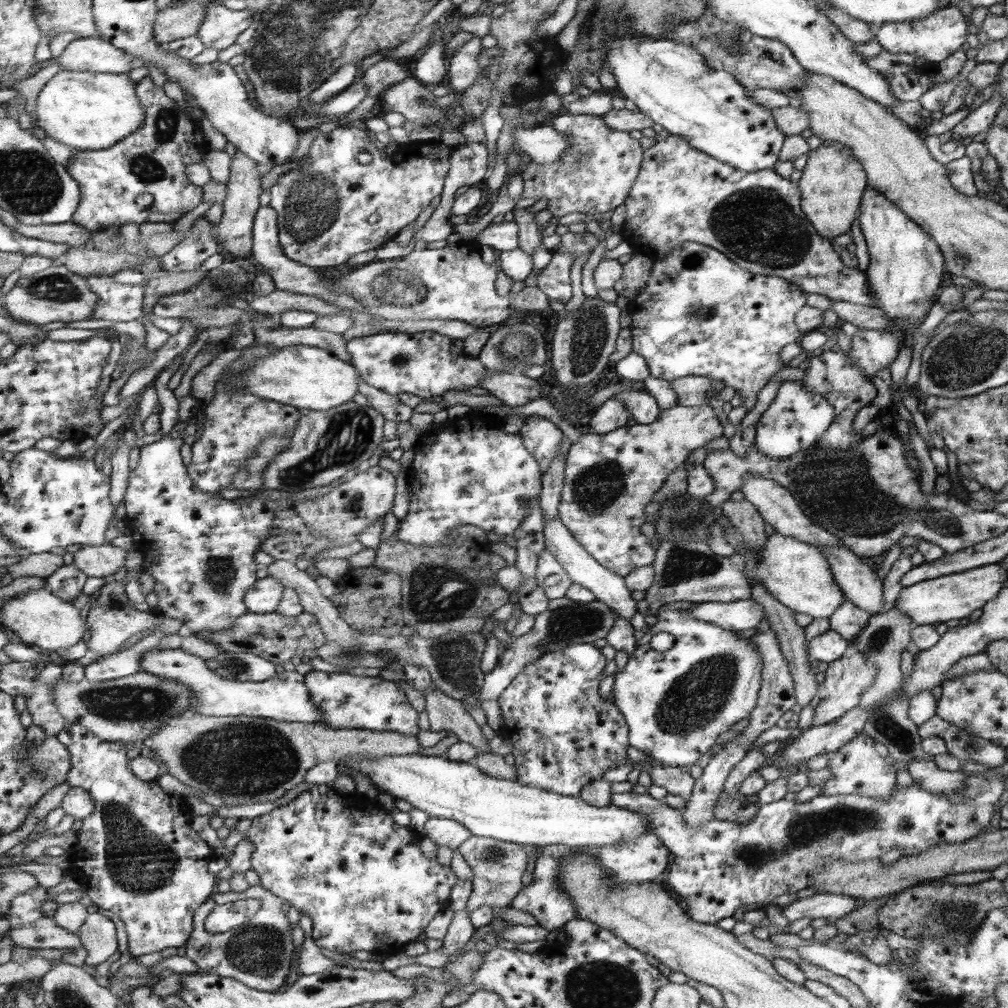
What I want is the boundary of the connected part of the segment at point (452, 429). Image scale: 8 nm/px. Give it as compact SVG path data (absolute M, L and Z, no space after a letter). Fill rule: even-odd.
M462 418L449 420L442 422L440 428L437 431L428 431L427 433L422 433L420 439L417 443L417 449L414 450L414 460L411 464L410 475L409 475L409 511L408 514L399 521L398 530L396 530L398 538L404 542L409 542L410 544L415 544L416 546L434 546L440 543L447 543L447 538L449 537L449 532L457 526L462 526L465 524L471 524L472 526L478 526L482 530L490 531L493 530L499 535L513 535L520 529L522 522L524 522L526 516L528 516L529 504L535 501L541 494L542 490L542 470L540 469L540 463L537 461L535 455L527 449L524 443L524 439L520 434L510 434L506 433L500 425L498 430L494 428L472 428L472 436L474 438L468 438L468 422L462 420Z

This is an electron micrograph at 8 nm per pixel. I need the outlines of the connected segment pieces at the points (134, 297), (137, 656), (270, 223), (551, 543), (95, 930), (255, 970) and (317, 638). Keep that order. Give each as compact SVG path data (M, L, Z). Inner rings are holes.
M90 276L87 278L90 290L98 296L96 308L92 311L91 318L94 320L110 320L110 322L128 322L128 320L140 319L142 314L142 298L144 288L140 285L118 284L112 280L113 276Z
M149 634L127 650L100 657L88 664L85 668L85 678L91 682L103 682L134 675L140 671L142 655L158 644L156 634Z
M268 205L262 206L257 211L256 220L253 222L253 248L250 254L251 261L255 264L259 272L268 274L278 290L293 292L294 294L305 294L317 296L338 306L358 311L359 313L371 314L371 310L360 304L355 296L347 292L337 292L334 287L336 279L324 276L322 272L316 272L311 267L299 264L295 260L290 260L282 250L279 243L279 228L277 225L277 213Z
M553 516L543 530L545 538L545 551L556 557L556 560L564 567L574 583L583 586L595 594L596 600L610 606L626 622L634 617L637 604L632 597L632 591L625 585L625 577L618 576L615 572L602 566L573 536L570 529L558 518Z
M91 909L85 924L78 932L81 946L87 952L86 967L106 962L112 954L118 952L116 924L97 910Z
M261 885L249 887L245 892L226 892L226 894L214 894L209 901L196 910L196 916L193 918L192 936L186 941L186 956L198 966L200 970L206 973L216 973L226 978L237 979L238 982L245 983L246 986L254 990L276 992L284 989L284 982L288 978L288 972L292 968L292 934L290 934L290 922L282 910L282 898L278 898L272 891L266 890ZM238 900L260 900L261 909L248 921L240 926L222 933L212 933L205 929L205 921L217 905L225 905L227 902ZM208 948L208 953L202 956L202 950Z
M302 611L298 616L282 616L276 614L252 614L248 612L230 623L222 630L212 630L212 633L202 633L199 636L216 645L225 652L249 653L262 658L274 665L284 665L294 656L306 659L306 655L316 655L318 649L327 642L326 635L317 624L317 619L309 612Z

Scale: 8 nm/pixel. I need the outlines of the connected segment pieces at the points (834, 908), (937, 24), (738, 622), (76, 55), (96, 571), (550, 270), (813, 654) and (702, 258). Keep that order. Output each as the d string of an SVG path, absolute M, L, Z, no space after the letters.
M818 893L810 898L797 898L792 904L781 906L782 914L790 921L798 918L844 918L857 908L856 900L844 894Z
M948 5L922 20L880 24L874 33L883 50L892 54L910 54L928 62L939 63L964 46L969 34L966 30L968 25L967 18L960 9Z
M751 598L728 603L699 603L695 608L686 610L686 614L700 622L713 623L734 632L758 627L765 616L763 607Z
M76 38L55 58L61 70L124 74L130 71L130 58L108 41L96 38Z
M81 545L74 553L73 565L87 574L96 578L112 579L113 574L124 566L127 551L114 547Z
M554 251L550 263L537 277L538 288L549 298L566 304L572 298L570 272L573 262L569 252Z
M828 629L828 632L824 632L824 634L807 642L807 653L811 660L830 664L840 660L849 646L850 642L838 635L838 632Z
M685 242L678 245L672 253L665 256L660 261L654 262L654 267L650 271L650 279L646 288L634 298L629 301L628 312L632 319L629 329L631 330L632 350L641 354L649 366L651 375L659 379L666 379L671 381L675 378L682 378L682 376L704 376L713 382L718 380L725 381L725 386L734 388L735 394L744 398L744 407L748 411L755 408L758 392L766 386L784 368L787 366L779 355L780 350L792 342L796 342L800 338L800 327L796 323L797 313L800 312L804 306L808 304L808 295L801 287L792 284L788 279L765 276L760 274L753 274L752 271L745 270L744 267L738 266L736 262L727 256L723 251L716 250L714 247L706 246L698 242Z

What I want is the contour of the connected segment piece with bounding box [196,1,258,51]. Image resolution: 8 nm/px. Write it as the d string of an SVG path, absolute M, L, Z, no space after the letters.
M213 1L208 4L208 13L205 14L196 35L205 47L226 50L257 18L257 15L248 9L232 10Z

